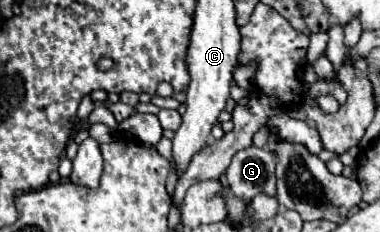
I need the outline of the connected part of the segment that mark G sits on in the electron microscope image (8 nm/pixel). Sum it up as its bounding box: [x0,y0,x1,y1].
[225,146,275,202]

